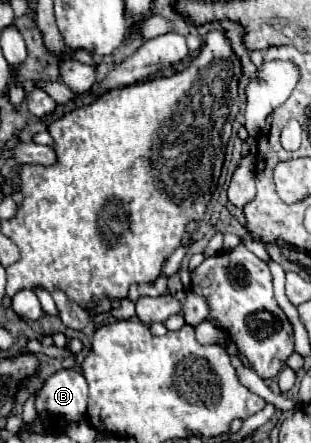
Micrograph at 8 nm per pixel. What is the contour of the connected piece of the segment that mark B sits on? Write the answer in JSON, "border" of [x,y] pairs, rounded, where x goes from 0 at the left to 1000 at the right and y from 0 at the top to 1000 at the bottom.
{"border":[[[193,835],[167,844],[116,894],[116,930],[129,944],[206,944],[251,953],[277,944],[283,867],[257,840]]]}

